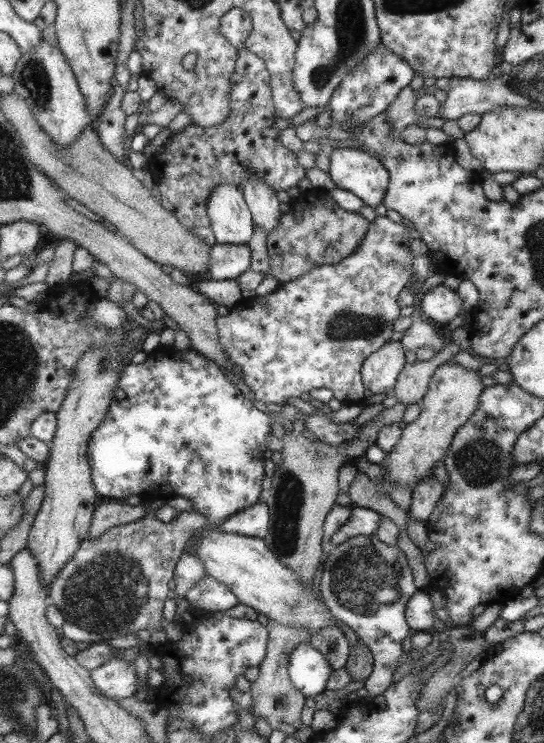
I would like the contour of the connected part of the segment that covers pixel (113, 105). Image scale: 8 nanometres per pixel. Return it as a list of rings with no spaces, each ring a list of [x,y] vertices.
[[[119,84],[113,88],[113,94],[97,118],[95,132],[99,134],[105,150],[109,150],[117,160],[125,162],[125,152],[127,152],[127,140],[123,140],[123,126],[125,126],[125,114],[121,110],[121,100],[127,94],[127,88],[121,88]]]

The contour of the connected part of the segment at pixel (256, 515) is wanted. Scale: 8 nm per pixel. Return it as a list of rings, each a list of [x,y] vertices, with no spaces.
[[[255,502],[247,510],[241,510],[239,514],[233,514],[231,518],[223,520],[219,528],[229,534],[241,534],[263,540],[269,528],[269,508],[263,502]]]

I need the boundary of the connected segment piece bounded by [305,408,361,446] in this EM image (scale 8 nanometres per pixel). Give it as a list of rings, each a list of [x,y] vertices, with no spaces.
[[[317,408],[317,414],[305,418],[305,430],[315,434],[319,442],[325,442],[329,446],[345,446],[359,436],[361,426],[355,426],[353,422],[333,424],[327,410]]]

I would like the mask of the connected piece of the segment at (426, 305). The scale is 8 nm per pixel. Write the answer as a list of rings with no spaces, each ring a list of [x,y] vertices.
[[[439,284],[423,294],[421,310],[425,318],[431,318],[433,322],[447,326],[451,320],[459,316],[459,312],[463,312],[463,302],[455,290],[449,290],[443,284]]]

